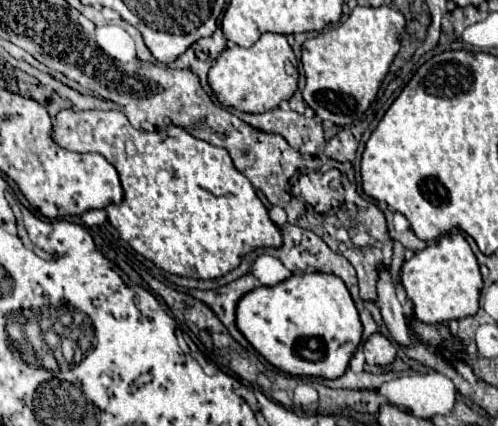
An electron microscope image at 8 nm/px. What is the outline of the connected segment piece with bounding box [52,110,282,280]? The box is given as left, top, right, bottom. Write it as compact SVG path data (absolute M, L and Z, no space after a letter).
M64 110L54 118L52 138L66 150L98 152L118 170L124 200L106 208L108 220L124 242L128 242L154 266L170 274L196 280L220 278L238 268L244 254L258 248L280 248L282 244L280 228L270 220L268 210L250 180L236 172L228 152L194 138L184 128L168 126L164 132L142 132L136 130L118 110Z

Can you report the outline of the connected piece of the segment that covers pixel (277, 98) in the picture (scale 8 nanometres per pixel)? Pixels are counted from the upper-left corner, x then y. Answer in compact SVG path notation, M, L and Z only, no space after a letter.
M276 32L262 34L260 40L250 48L228 46L208 72L210 86L222 104L250 114L268 112L280 102L290 100L298 88L298 78L298 60L292 52L292 46L284 34Z

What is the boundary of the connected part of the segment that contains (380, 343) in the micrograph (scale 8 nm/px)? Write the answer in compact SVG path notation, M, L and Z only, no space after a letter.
M372 334L370 340L362 346L362 350L370 366L386 366L386 364L392 364L396 358L394 344L382 334Z

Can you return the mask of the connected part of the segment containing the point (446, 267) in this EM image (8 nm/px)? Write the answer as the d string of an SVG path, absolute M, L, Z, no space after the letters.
M460 232L444 236L436 244L426 246L424 250L416 252L408 262L404 262L402 284L414 304L414 316L426 324L448 324L450 320L472 316L478 312L482 276L476 256L464 234Z

